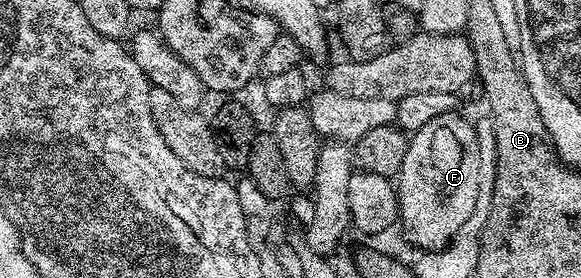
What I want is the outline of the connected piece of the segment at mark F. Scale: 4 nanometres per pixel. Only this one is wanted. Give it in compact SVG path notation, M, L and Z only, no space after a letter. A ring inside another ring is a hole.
M459 113L442 115L429 121L420 131L410 136L405 153L405 161L397 176L397 194L399 197L399 219L408 238L426 251L442 251L461 229L477 205L477 193L481 181L481 165L485 155L479 148L479 135L475 127Z

